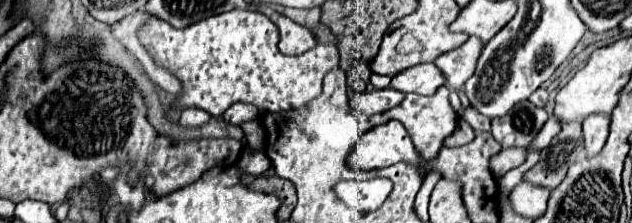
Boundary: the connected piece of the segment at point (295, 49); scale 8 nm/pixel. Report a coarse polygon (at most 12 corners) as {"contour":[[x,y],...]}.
{"contour":[[287,17],[279,21],[279,51],[299,55],[317,45],[313,33]]}

